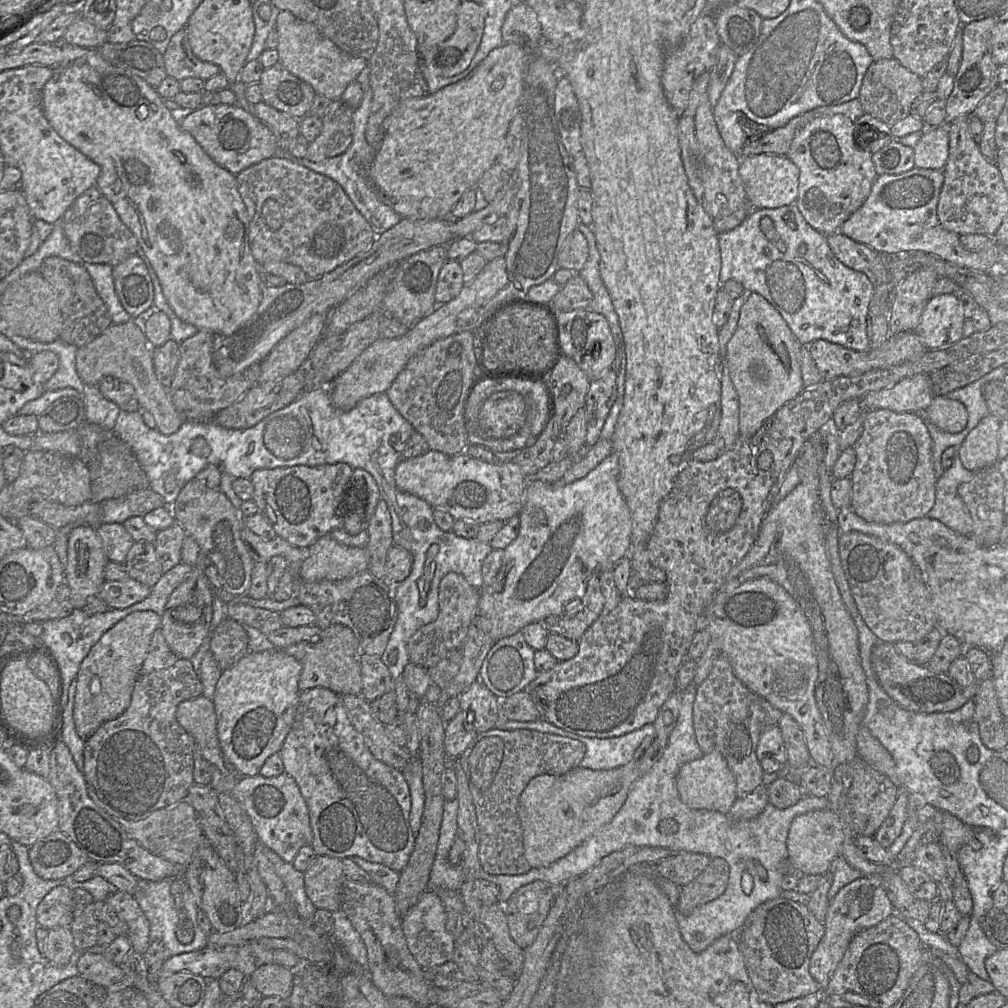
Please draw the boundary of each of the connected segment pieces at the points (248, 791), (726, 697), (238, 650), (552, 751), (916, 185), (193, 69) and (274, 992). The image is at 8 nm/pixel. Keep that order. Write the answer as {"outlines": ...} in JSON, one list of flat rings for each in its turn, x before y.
{"outlines":[[[213,765,210,786,217,792,230,792,247,813,257,838,266,847,276,852,284,861,292,863,299,850,311,845,313,831,308,805,296,781,286,772,275,777,238,776,223,774]],[[720,655,705,680,696,688,693,726,704,754,717,751,726,759,736,781,736,795,743,798,763,784,764,771,756,750,762,732,778,725,782,712,747,688,734,674,725,655]],[[225,618,212,632,210,651,221,671,231,667,250,650,245,627,232,618]],[[493,728,479,733,456,759,469,781,475,806,479,862,492,875,521,875,529,872,518,815,521,794,531,779,542,774,563,775,580,765,586,752,583,742,535,730]],[[916,167,898,175,878,175,863,205,841,225,839,232,881,254,923,252,982,273,998,271,999,249,995,241,978,252,968,251,960,244,960,235,940,224,937,204,943,181,943,170]],[[186,26,170,40,163,54,167,76,178,81,193,77,204,81,221,73,219,66,198,59,192,52]],[[273,962,266,963,251,974,250,980,263,997,278,996,287,1001,292,992,296,970]]]}

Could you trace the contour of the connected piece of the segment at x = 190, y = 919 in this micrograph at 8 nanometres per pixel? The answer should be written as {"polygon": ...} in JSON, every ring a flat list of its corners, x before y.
{"polygon":[[167,877,160,881,139,879,134,897,150,923,150,942,152,940,163,942,166,959,207,946,209,932,204,931,197,922,198,906,183,877]]}

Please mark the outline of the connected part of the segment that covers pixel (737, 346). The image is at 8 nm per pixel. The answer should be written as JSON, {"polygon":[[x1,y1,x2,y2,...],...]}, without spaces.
{"polygon":[[751,293,740,309,733,336,726,346,729,377,739,400,739,430,743,437,753,436,780,407,795,399,804,389,801,373,801,343,781,314,761,295]]}

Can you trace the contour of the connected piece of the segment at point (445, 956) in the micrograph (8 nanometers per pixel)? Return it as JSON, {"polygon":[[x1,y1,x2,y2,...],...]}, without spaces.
{"polygon":[[427,890,402,919,408,948,423,969,444,964,453,958,456,938,447,929,447,914,437,891]]}

